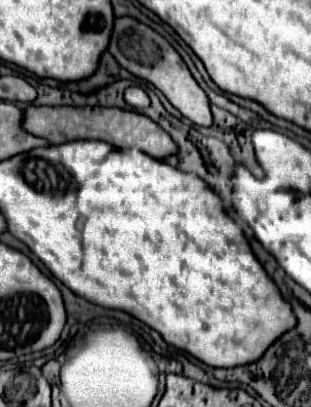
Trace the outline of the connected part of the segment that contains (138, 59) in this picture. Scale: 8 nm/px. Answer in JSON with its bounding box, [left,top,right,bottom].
[110,17,214,127]

